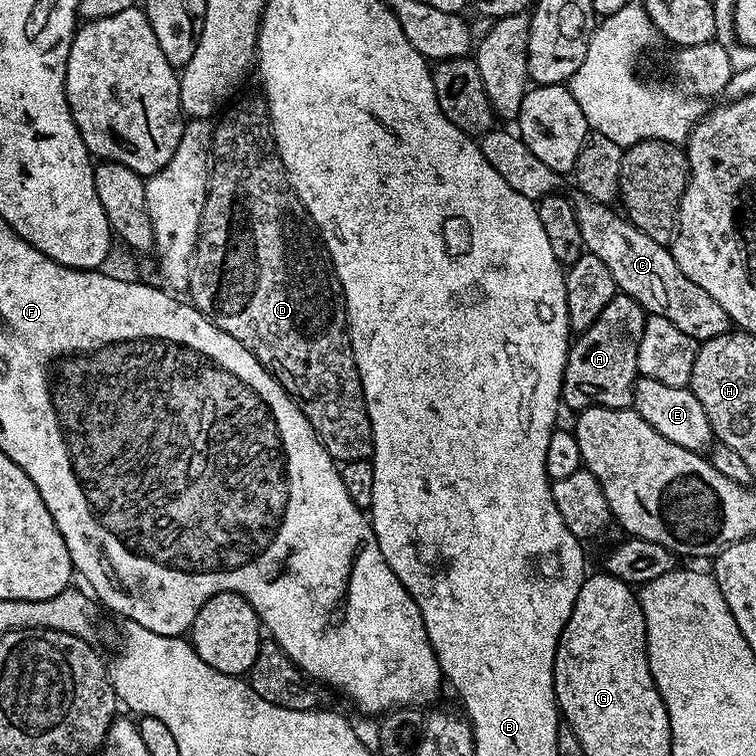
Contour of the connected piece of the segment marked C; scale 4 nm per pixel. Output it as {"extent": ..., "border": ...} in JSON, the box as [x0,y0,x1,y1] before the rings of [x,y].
{"extent":[573,193,732,342],"border":[[[577,193],[573,197],[575,218],[585,251],[602,260],[614,277],[617,291],[634,298],[645,313],[664,317],[692,340],[703,342],[731,329],[732,323],[722,306],[702,286],[691,282],[674,262],[671,249],[642,234],[623,215],[614,214],[611,205]]]}

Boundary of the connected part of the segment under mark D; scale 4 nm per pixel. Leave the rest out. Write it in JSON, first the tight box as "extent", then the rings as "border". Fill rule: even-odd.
{"extent":[186,94,372,460],"border":[[[260,94],[239,100],[215,121],[212,129],[208,193],[202,206],[200,233],[196,235],[186,292],[192,295],[191,303],[207,320],[226,330],[230,338],[238,338],[287,390],[333,460],[367,460],[372,455],[372,427],[354,362],[352,340],[348,337],[340,280],[314,231],[308,211],[288,181],[288,171],[272,136],[267,100]]]}

